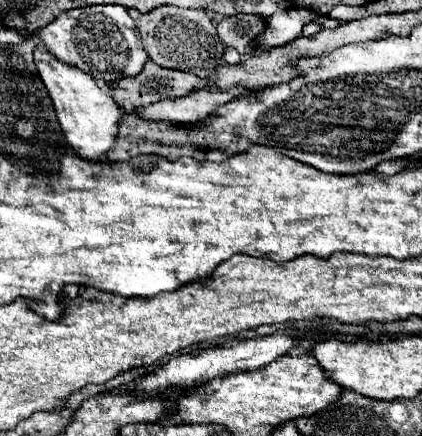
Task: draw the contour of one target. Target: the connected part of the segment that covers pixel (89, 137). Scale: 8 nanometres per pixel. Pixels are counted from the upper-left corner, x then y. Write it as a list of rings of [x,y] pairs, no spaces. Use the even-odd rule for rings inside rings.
[[[35,47],[33,55],[35,55],[37,71],[51,95],[51,101],[57,111],[57,119],[61,123],[61,129],[63,129],[69,145],[75,149],[75,153],[81,159],[101,161],[101,157],[115,145],[119,121],[125,111],[119,109],[119,105],[115,105],[111,101],[111,97],[97,87],[97,83],[91,75],[75,69],[69,63],[59,61],[45,47]]]

